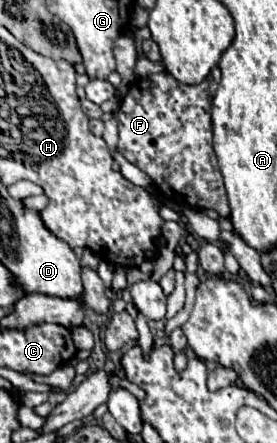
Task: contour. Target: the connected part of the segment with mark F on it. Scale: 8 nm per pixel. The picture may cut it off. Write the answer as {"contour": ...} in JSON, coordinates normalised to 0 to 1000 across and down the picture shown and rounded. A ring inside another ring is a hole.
{"contour":[[[783,151],[718,192],[661,192],[610,165],[502,178],[437,228],[422,336],[552,404],[596,449],[639,463],[776,472],[791,490],[827,490],[805,400],[762,332],[762,228],[791,178],[798,160]]]}

